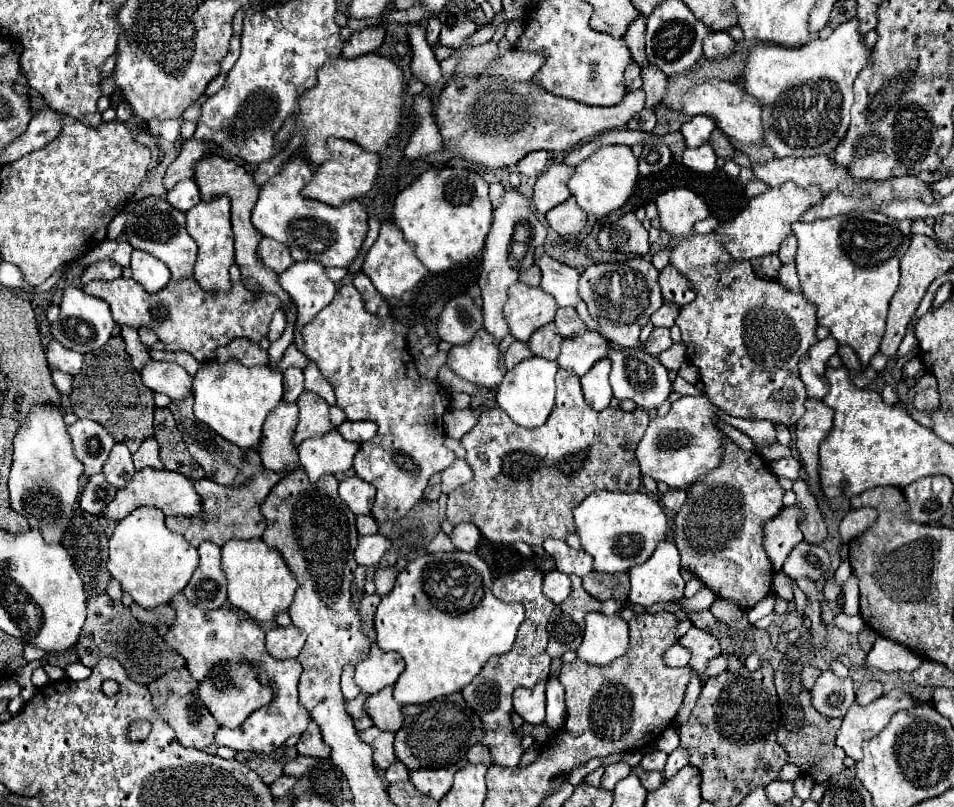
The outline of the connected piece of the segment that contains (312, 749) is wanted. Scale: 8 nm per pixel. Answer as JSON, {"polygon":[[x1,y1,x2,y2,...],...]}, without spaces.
{"polygon":[[309,722,307,730,301,734,299,742,297,742,297,752,299,754,305,754,305,756,317,756,317,758,327,758,331,748,323,742,321,738,321,732,317,728,315,722]]}

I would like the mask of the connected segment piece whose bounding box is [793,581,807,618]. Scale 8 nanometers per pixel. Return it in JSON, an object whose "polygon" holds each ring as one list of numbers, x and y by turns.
{"polygon":[[793,581,793,593,797,612,805,618,805,606,807,606,807,598,802,590,797,586,795,581]]}

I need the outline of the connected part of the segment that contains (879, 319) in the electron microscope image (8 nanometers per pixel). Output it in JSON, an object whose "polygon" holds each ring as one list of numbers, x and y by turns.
{"polygon":[[851,212,835,218,815,222,793,222,793,234,799,240,797,250,797,272,805,298,817,308,819,326,827,328,829,334,839,342,851,346,863,366,879,352,881,336,885,332,885,316,891,296,899,286,899,260,909,248,913,220,893,220,881,212]]}

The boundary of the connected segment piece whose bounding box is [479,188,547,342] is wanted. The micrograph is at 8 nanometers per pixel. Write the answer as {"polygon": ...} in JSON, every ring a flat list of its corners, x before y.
{"polygon":[[505,188,499,208,493,212,495,220,491,226,491,232,485,240,483,248,483,260,481,260,481,274,479,274,479,288,483,298,483,320,487,332,491,332,497,342,503,340,505,334,509,334,509,326,503,320,503,306,507,300,507,288,517,282,519,268,531,268,533,266,533,252,535,246,541,246,545,242,547,230,537,220,535,212,531,210,531,202,527,196,523,196,515,188]]}

